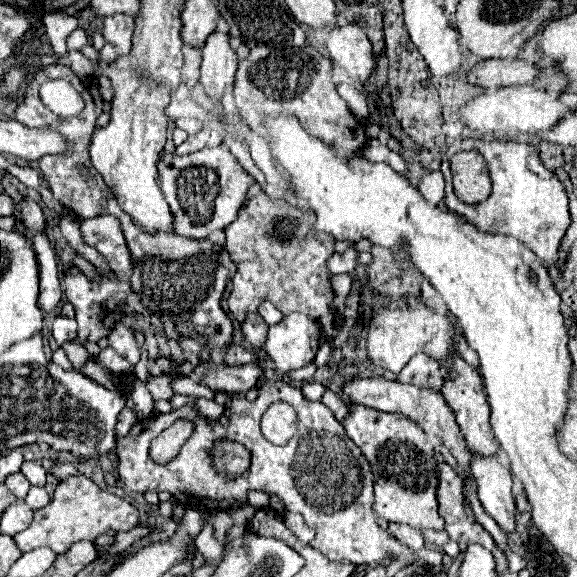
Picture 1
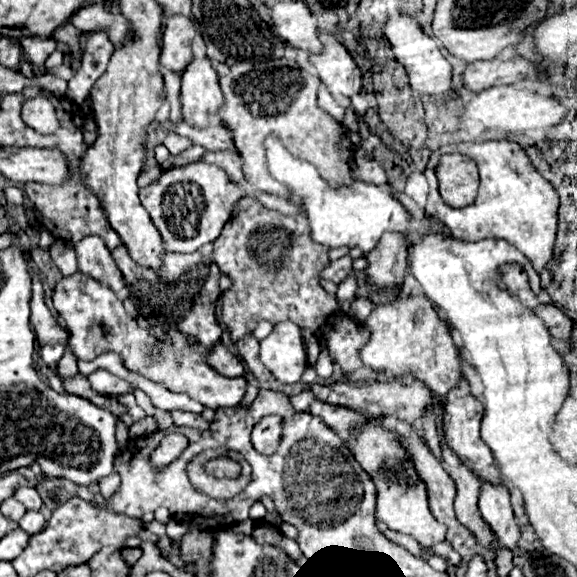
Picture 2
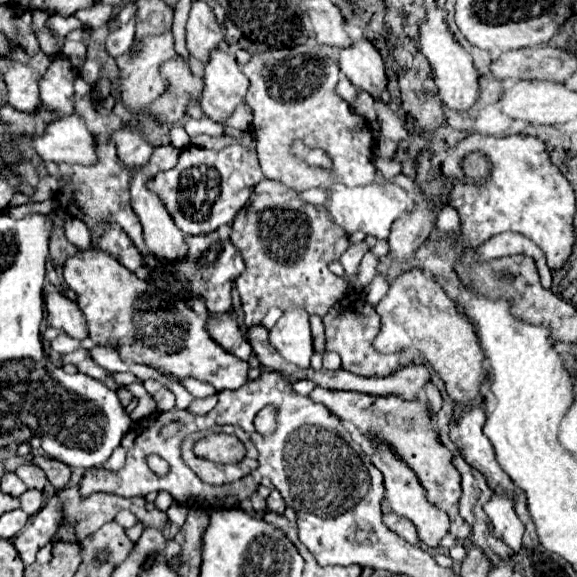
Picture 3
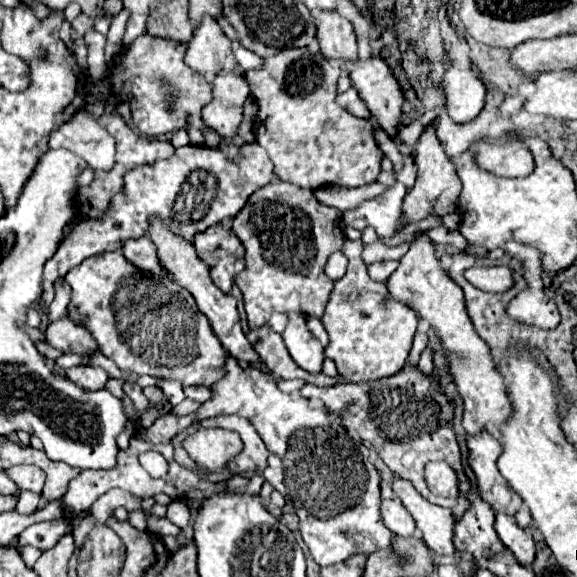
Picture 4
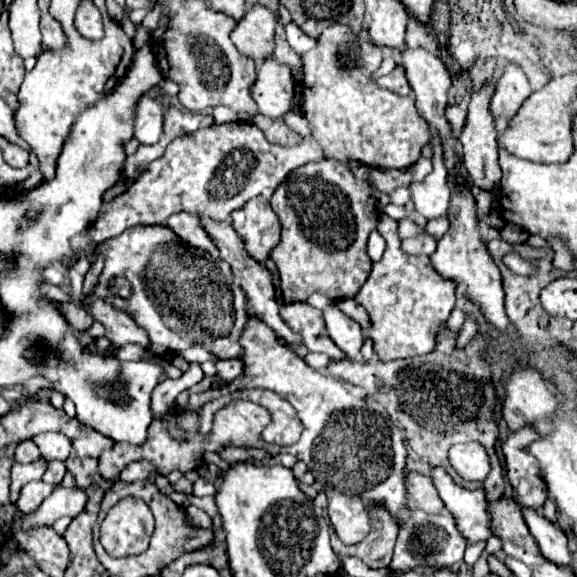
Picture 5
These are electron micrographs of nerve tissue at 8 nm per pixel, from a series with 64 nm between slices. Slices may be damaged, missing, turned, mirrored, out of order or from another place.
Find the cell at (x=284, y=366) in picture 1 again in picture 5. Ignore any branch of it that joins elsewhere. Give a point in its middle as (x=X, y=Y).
(x=345, y=333)

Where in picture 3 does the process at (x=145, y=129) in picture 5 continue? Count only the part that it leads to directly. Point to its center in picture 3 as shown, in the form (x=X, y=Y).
(x=68, y=141)

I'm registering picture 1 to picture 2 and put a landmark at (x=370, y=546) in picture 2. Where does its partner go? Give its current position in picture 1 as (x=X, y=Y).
(x=371, y=536)

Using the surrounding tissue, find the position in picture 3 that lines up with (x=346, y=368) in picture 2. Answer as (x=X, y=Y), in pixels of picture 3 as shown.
(x=354, y=357)

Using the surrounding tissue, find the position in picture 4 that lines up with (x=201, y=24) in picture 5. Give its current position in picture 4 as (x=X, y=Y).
(x=154, y=51)

